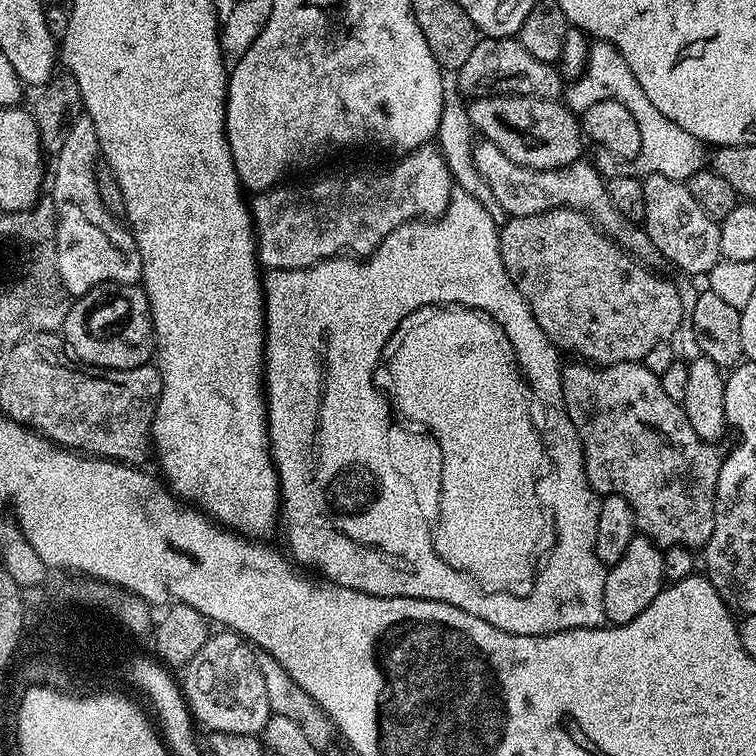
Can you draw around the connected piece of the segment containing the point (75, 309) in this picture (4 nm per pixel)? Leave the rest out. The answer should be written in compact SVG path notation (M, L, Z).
M139 283L99 284L96 288L91 288L85 296L75 297L68 306L62 339L69 353L85 366L126 370L149 363L156 351L156 331L152 325L150 302L143 287Z

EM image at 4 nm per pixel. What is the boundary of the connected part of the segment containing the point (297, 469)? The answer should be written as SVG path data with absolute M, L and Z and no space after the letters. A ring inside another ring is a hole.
M457 191L449 200L448 209L435 222L409 222L398 226L367 258L356 259L351 255L341 254L331 256L329 260L320 260L317 264L311 264L308 268L269 271L263 277L262 287L264 290L264 383L268 405L268 442L272 450L272 462L276 465L276 473L280 479L282 528L288 531L289 549L287 548L287 551L301 565L309 564L310 567L317 568L317 570L312 570L315 570L323 579L329 580L339 588L358 588L361 592L371 596L405 596L419 600L446 602L450 606L458 606L458 610L466 610L466 614L474 614L474 618L482 618L482 622L490 622L490 626L494 626L498 630L509 632L515 636L549 636L562 630L599 628L605 623L604 595L606 594L608 568L601 562L594 550L594 538L598 534L601 497L593 490L586 478L582 442L574 430L574 422L570 422L570 414L564 405L562 374L560 373L562 356L556 345L550 342L550 338L546 338L542 326L538 326L526 298L522 298L522 294L514 286L510 274L506 274L506 266L502 262L502 254L500 253L500 228L480 202L464 191ZM433 304L462 304L466 308L474 308L478 312L491 316L498 326L502 326L502 330L512 347L512 352L516 356L516 365L519 366L520 373L524 376L524 383L528 385L529 393L534 397L535 403L537 400L540 403L541 410L544 411L544 421L541 419L538 427L544 441L547 463L549 465L552 463L550 520L555 525L556 543L543 561L542 567L537 571L533 588L525 596L489 594L474 586L473 581L466 578L463 572L459 570L448 572L446 567L441 565L442 561L438 559L438 554L432 550L431 531L426 530L416 522L414 510L407 499L401 496L400 480L390 470L388 452L384 452L384 423L390 419L390 405L378 391L374 379L380 363L380 355L382 350L387 348L388 339L392 337L394 330L411 312L417 312L420 308L430 308Z

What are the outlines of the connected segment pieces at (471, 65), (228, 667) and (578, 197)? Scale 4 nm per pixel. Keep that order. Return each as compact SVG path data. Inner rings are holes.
M489 36L477 39L474 51L460 71L455 73L459 91L465 97L499 96L537 96L543 100L557 99L565 91L566 84L556 64L538 62L522 46L519 39L510 36Z
M216 630L182 669L182 689L188 709L197 725L205 724L209 733L263 733L273 713L266 694L263 676L254 666L254 648L236 632Z
M481 139L473 147L472 158L475 173L485 180L494 198L509 217L533 216L555 208L573 208L576 212L583 212L605 236L620 245L629 256L648 266L661 263L661 254L652 245L643 227L626 219L614 206L605 177L600 177L601 169L595 163L587 164L587 159L581 158L559 170L534 170L518 166L518 162L510 162L510 158L506 158L506 154L502 154L502 150L494 146L494 142L486 139Z

